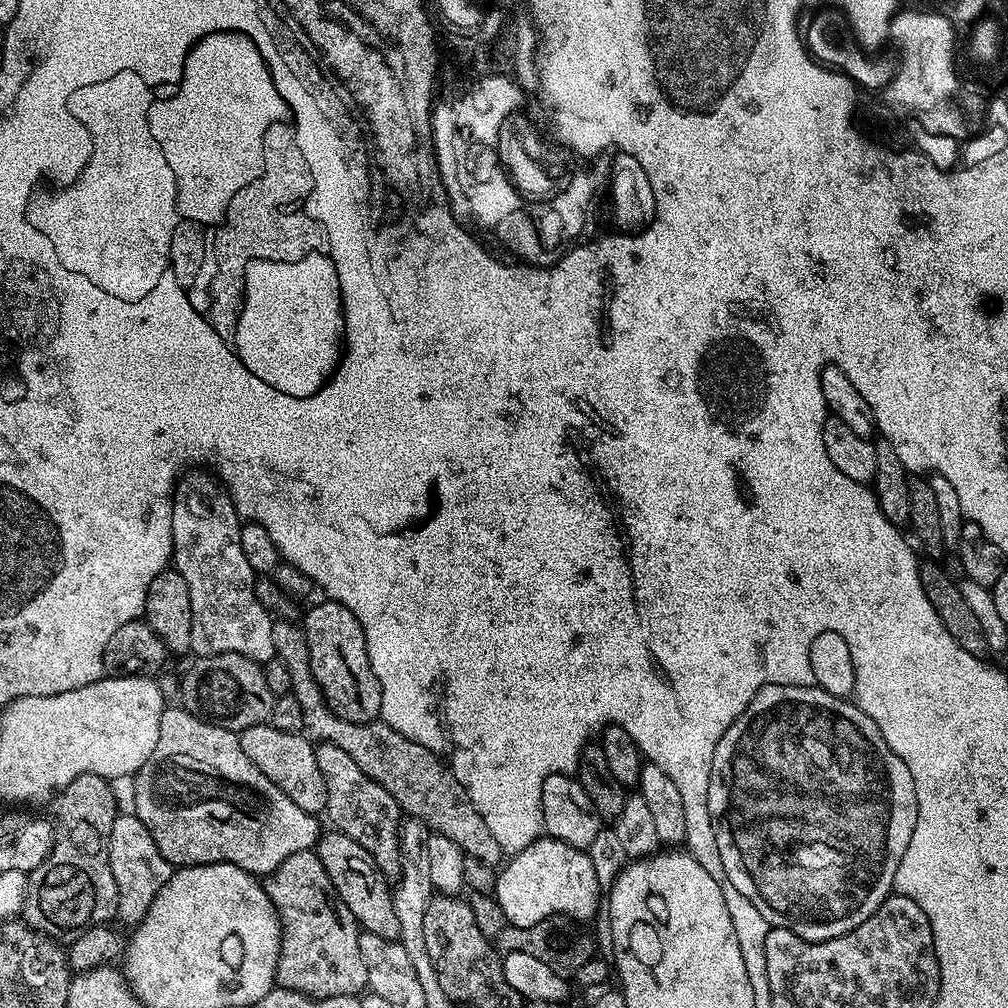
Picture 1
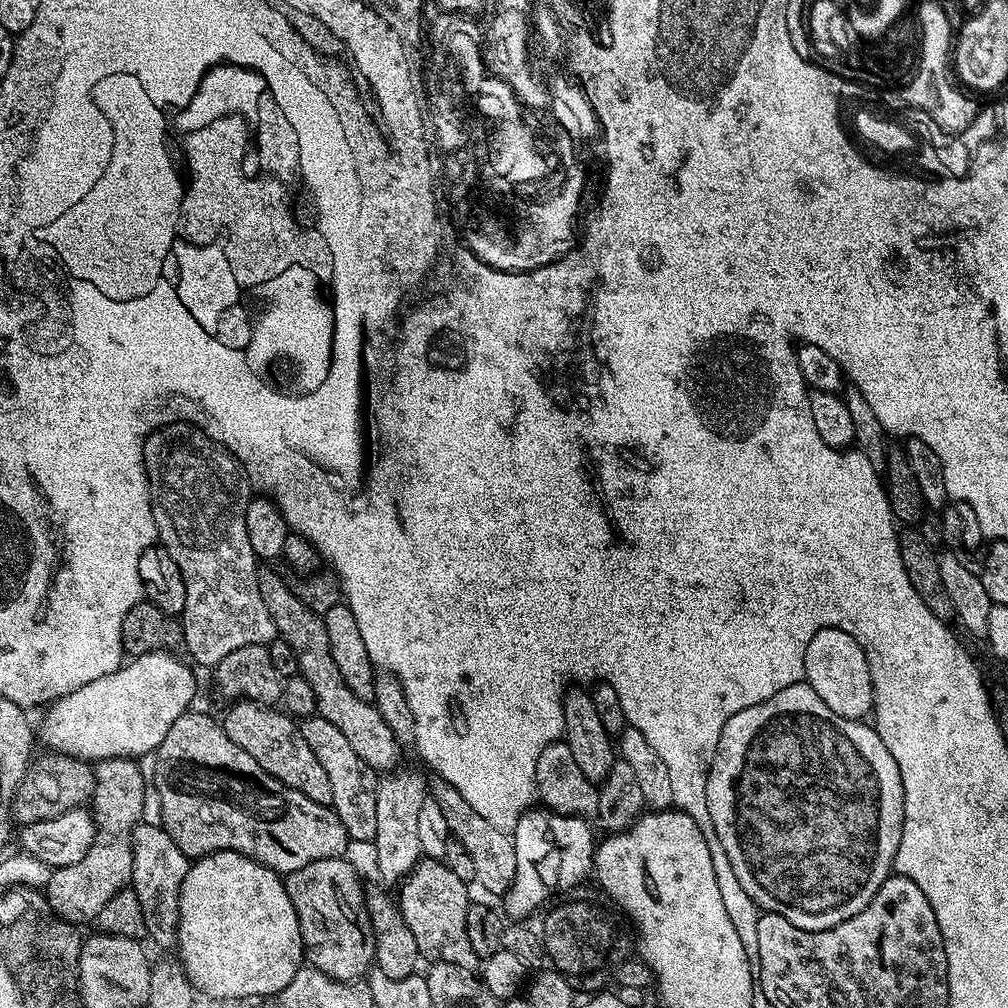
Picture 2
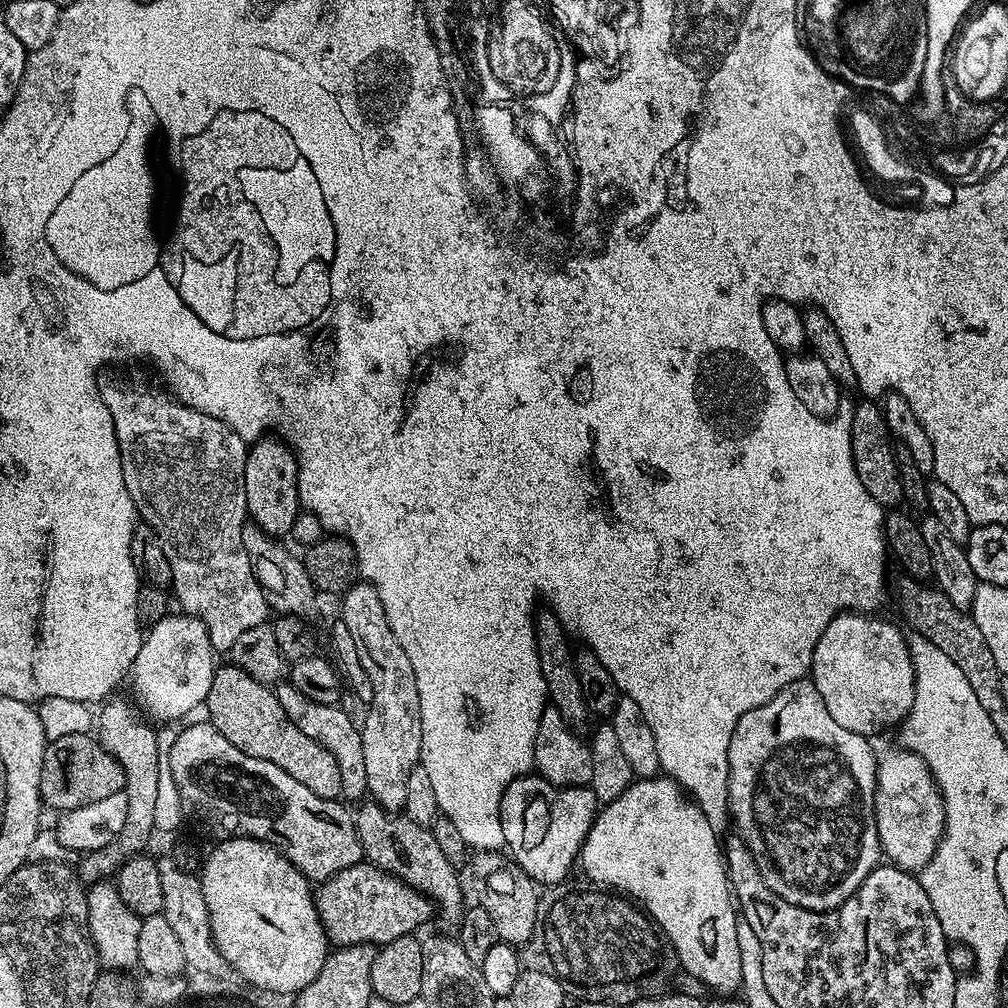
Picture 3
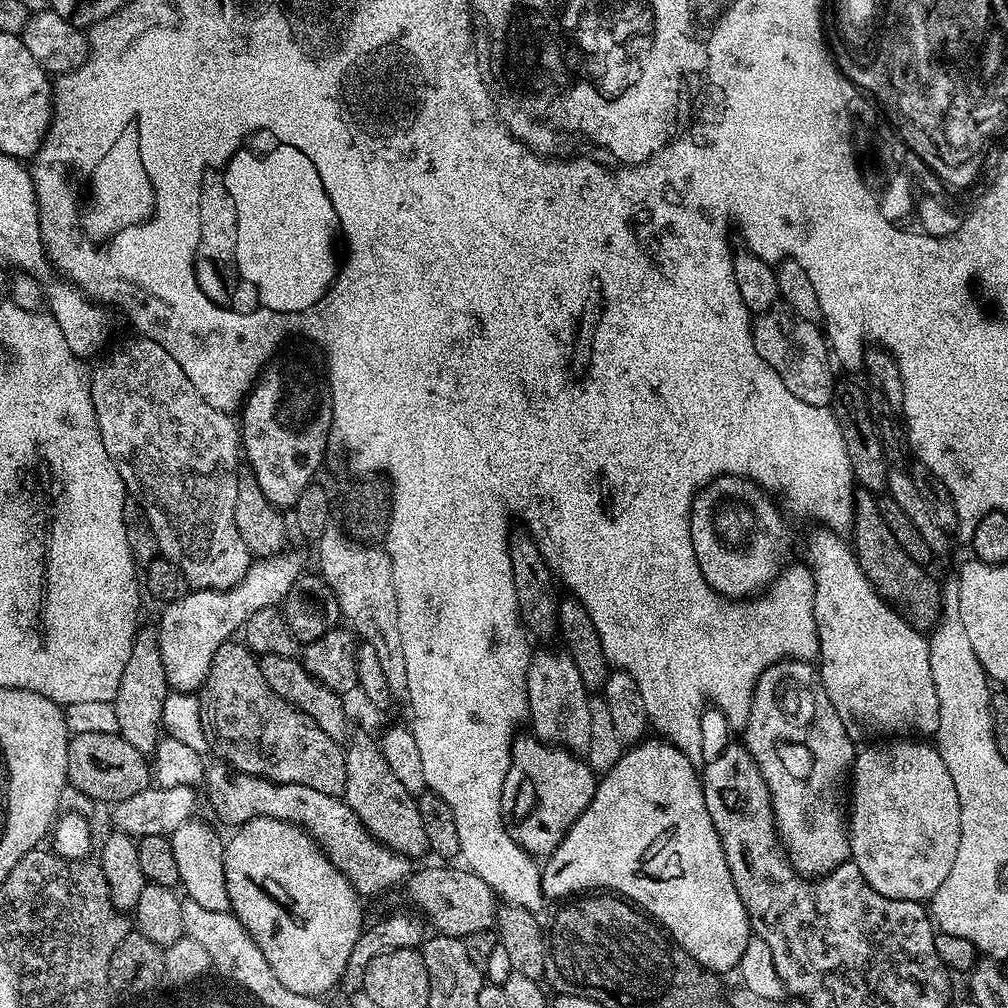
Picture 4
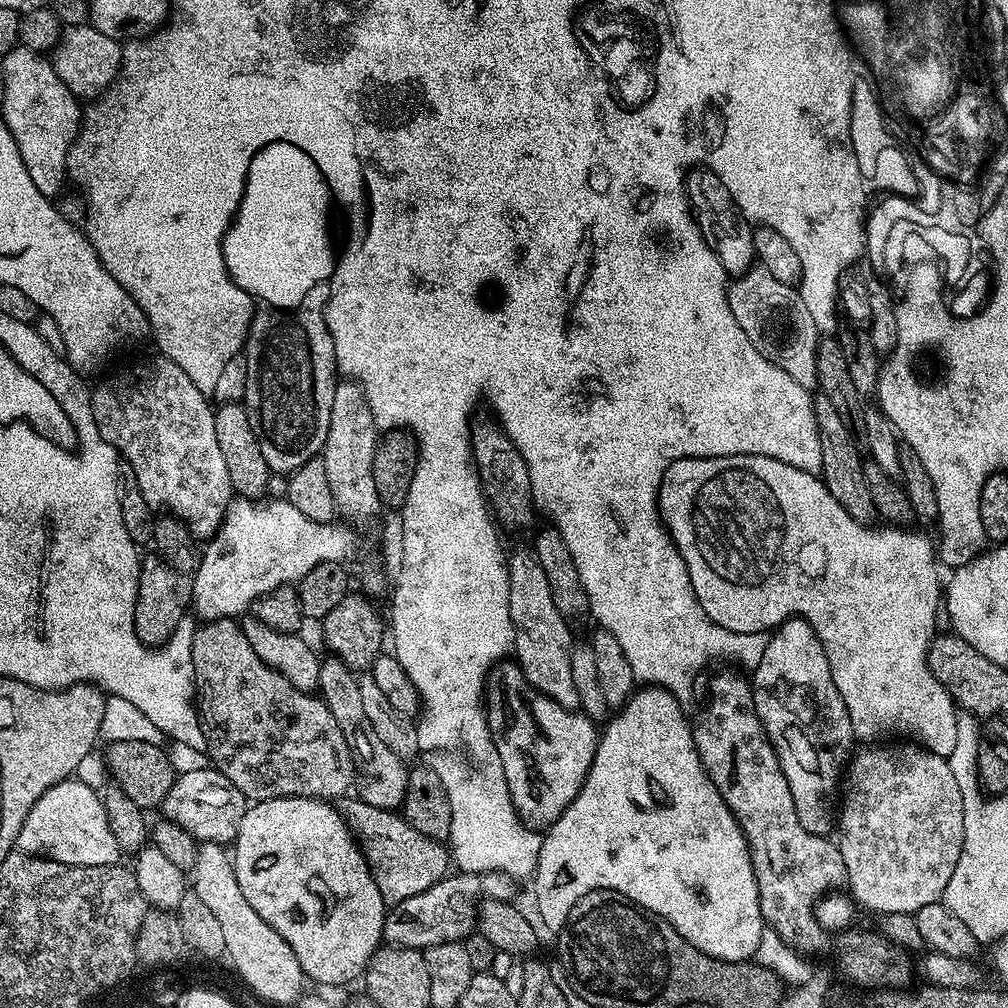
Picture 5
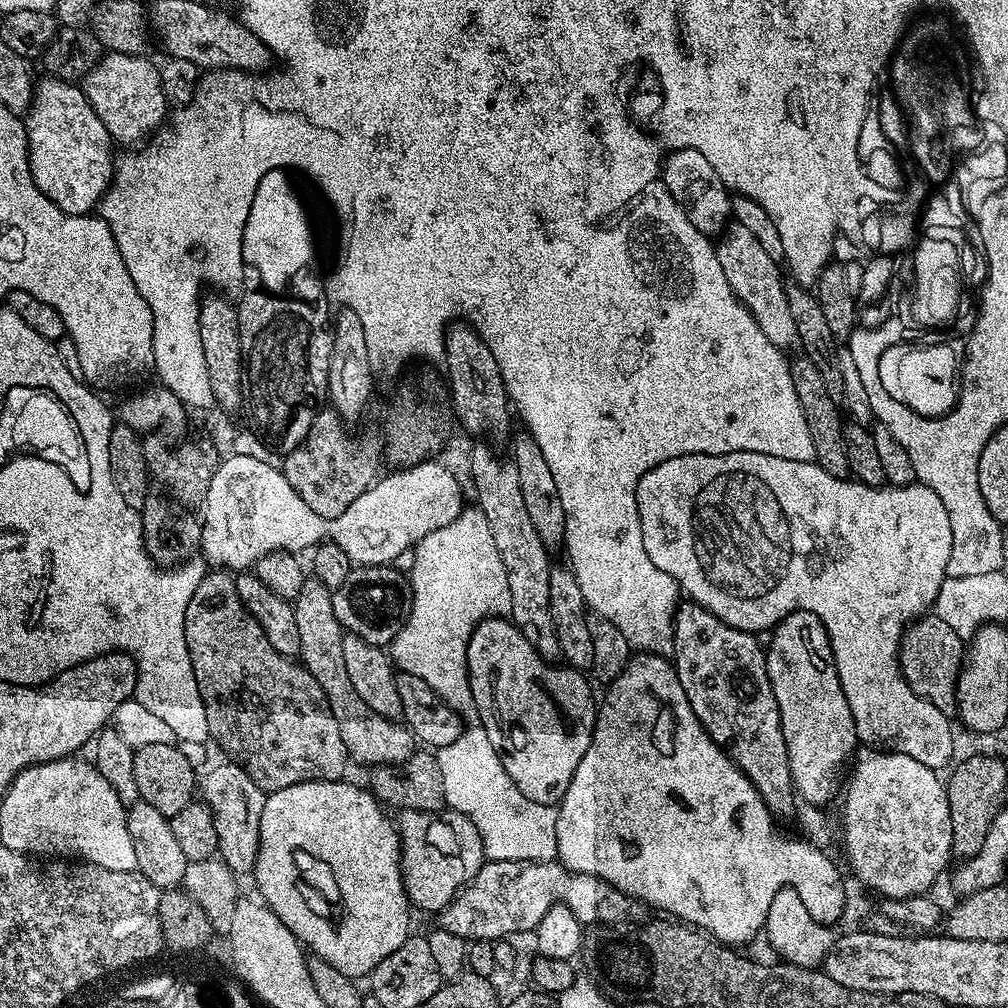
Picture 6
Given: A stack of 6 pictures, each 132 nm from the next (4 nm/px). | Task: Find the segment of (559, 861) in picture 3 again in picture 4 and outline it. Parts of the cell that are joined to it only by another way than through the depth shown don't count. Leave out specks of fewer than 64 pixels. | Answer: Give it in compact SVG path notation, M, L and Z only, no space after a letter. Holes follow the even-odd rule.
M531 734L517 735L499 802L510 838L533 857L551 856L586 806L590 806L597 783L597 773L579 755L554 744L543 744Z

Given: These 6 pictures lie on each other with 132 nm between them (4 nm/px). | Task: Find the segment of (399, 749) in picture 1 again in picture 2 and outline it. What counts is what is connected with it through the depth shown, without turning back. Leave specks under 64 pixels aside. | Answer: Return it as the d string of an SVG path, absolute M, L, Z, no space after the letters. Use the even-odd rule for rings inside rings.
M264 566L257 571L258 590L262 594L262 602L266 602L266 610L270 610L270 618L274 618L277 637L285 640L294 650L294 658L298 658L298 675L310 682L314 690L314 702L316 703L316 715L326 718L341 734L350 741L350 746L371 768L377 773L384 774L395 769L401 763L401 741L386 726L386 720L378 711L375 703L370 700L358 698L350 686L346 686L342 673L334 663L334 656L330 654L330 638L326 635L324 617L302 602L297 594L294 594L291 583L284 581L276 572L271 572L271 567ZM436 778L430 784L430 796L438 802L438 807L442 809L442 815L446 818L451 839L462 842L474 862L476 871L475 883L481 884L488 892L493 892L496 898L503 897L504 893L512 887L516 877L516 841L509 833L498 830L498 826L490 826L466 798L462 798L455 786L450 782Z

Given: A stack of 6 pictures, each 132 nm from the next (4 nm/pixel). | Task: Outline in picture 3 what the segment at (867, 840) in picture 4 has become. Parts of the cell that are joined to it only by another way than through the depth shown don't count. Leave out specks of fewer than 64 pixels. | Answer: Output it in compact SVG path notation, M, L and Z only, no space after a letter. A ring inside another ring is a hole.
M897 749L877 761L876 829L883 855L903 871L918 872L933 857L944 835L944 799L924 760L908 749Z

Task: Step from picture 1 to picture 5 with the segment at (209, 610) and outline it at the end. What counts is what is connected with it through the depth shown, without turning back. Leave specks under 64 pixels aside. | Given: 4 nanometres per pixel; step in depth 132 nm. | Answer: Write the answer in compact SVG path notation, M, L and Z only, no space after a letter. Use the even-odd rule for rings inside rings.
M163 354L155 355L148 356L145 360L136 360L133 364L128 364L125 368L118 369L113 376L106 377L97 388L93 387L91 389L90 395L96 431L102 434L106 444L116 449L117 453L122 457L123 463L128 464L130 470L134 470L134 478L138 478L138 490L142 490L142 498L146 498L146 502L153 510L165 508L168 511L165 513L171 514L181 524L185 525L193 537L204 536L203 538L211 538L219 530L224 519L224 513L234 496L234 486L230 482L230 474L226 470L226 462L222 458L222 449L218 446L218 434L214 434L214 418L216 414L213 405L208 405L209 397L205 393L200 392L198 386L194 386L194 382L190 382L190 374L186 374L186 370L182 370L182 366L175 364L168 356Z

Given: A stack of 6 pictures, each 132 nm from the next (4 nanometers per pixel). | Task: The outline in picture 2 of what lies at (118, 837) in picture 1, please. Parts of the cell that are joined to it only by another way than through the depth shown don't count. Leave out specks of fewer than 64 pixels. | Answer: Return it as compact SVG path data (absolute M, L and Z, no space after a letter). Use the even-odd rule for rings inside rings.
M141 822L132 832L132 879L130 887L142 902L142 918L150 940L160 948L176 943L176 927L180 917L180 887L188 873L189 857L174 846L174 838L159 823Z

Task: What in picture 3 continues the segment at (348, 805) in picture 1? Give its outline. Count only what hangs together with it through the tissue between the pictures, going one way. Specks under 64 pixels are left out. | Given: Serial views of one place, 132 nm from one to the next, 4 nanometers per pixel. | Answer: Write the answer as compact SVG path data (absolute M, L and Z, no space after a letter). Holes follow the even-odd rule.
M281 682L275 685L274 691L278 698L278 706L286 710L286 718L306 734L306 738L312 738L330 752L334 762L338 764L338 775L342 778L342 790L340 796L345 801L356 800L360 802L365 799L368 791L366 782L366 757L362 755L362 738L357 721L352 721L340 704L323 704L314 702L312 698L306 698L302 690L295 688L290 682Z

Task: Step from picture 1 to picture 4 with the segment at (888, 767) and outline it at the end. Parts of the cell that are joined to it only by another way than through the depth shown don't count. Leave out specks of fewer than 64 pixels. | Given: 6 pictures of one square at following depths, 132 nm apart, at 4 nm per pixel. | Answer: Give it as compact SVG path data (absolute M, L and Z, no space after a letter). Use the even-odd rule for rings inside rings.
M780 660L776 663L774 675L776 681L772 688L765 682L756 685L748 722L742 729L742 743L754 758L770 790L776 835L780 837L788 863L805 878L819 878L834 871L850 856L850 773L858 748L852 745L855 743L846 726L842 726L842 718L838 718L838 710L834 710L834 702L830 702L830 694L826 694L820 669L815 663Z

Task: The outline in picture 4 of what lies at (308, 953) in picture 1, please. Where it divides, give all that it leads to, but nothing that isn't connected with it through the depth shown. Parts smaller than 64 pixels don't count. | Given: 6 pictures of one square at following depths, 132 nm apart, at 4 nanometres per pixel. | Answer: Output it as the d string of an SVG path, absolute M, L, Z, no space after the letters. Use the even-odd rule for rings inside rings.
M417 867L406 881L406 888L412 891L419 911L426 917L441 936L465 937L475 932L487 932L495 925L498 911L498 897L492 887L478 874L467 867L460 868L420 868Z

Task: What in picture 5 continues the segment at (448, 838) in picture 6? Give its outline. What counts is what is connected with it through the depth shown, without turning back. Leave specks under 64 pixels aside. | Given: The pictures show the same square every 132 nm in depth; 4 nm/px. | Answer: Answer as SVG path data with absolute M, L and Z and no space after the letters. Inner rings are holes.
M359 798L348 799L339 801L339 811L348 821L364 853L385 905L391 906L406 898L414 898L414 894L430 890L449 875L450 852L441 841L426 838L426 834L414 830L414 826L410 826L399 811L370 806Z

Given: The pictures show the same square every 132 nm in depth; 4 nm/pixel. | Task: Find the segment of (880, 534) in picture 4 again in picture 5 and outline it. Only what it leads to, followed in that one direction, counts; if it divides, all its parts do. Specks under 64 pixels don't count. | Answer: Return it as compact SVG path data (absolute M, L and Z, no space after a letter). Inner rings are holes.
M820 394L813 399L812 409L816 419L816 429L818 430L818 442L822 450L822 466L819 470L819 477L834 494L834 499L838 501L838 506L850 514L850 518L855 520L871 521L876 516L874 502L870 502L870 490L866 490L866 478L864 477L865 461L860 460L860 452L856 449L856 444L852 441L852 432L849 421L834 410L830 403L830 398Z

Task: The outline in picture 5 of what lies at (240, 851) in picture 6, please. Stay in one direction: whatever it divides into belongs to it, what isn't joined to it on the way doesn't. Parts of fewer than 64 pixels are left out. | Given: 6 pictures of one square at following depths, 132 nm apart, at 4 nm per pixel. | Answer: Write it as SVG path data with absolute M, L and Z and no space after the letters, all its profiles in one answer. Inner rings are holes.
M207 767L192 768L177 775L170 786L170 794L166 794L164 799L162 816L182 826L197 841L228 846L236 839L238 826L246 811L246 801L244 795L215 767Z

